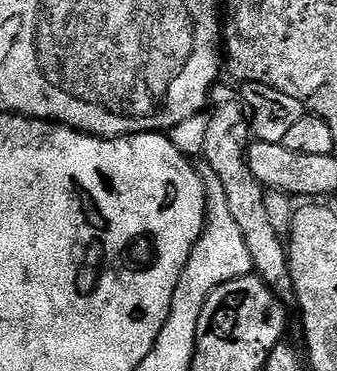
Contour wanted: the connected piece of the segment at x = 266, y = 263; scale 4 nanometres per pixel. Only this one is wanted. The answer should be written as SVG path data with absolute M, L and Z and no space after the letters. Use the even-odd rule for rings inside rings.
M218 85L209 92L207 104L207 141L203 145L203 162L215 169L215 177L223 184L227 192L227 206L243 232L243 241L247 241L247 250L251 252L253 269L270 289L282 301L292 300L293 278L289 272L289 253L286 240L275 233L267 217L266 188L251 173L249 168L249 144L251 132L249 115L245 112L245 103L241 100L241 92L236 86Z

